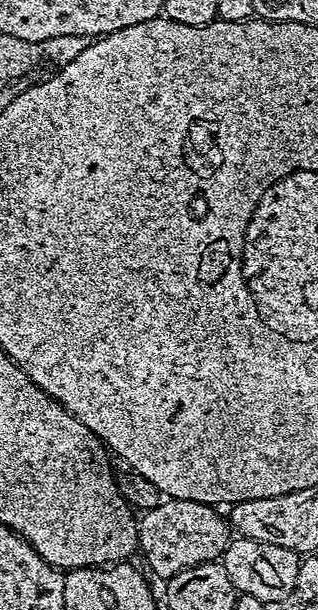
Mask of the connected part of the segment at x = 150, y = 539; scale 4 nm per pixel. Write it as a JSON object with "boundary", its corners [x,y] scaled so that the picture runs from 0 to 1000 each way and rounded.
{"boundary":[[[522,816],[459,844],[443,844],[434,849],[434,902],[440,915],[447,908],[459,920],[456,933],[506,951],[531,951],[579,938],[579,931],[689,920],[723,889],[730,870],[720,854],[686,841],[676,831],[638,823]]]}

